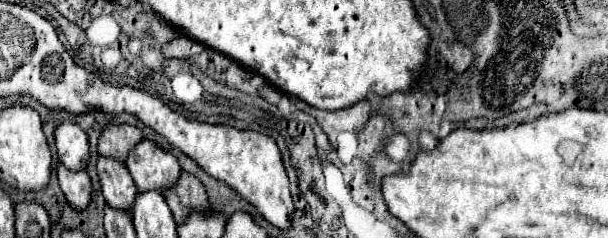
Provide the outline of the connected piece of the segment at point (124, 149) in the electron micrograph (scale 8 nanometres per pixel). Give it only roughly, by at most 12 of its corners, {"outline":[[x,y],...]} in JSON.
{"outline":[[106,125],[98,139],[100,155],[124,161],[142,139],[132,125]]}

